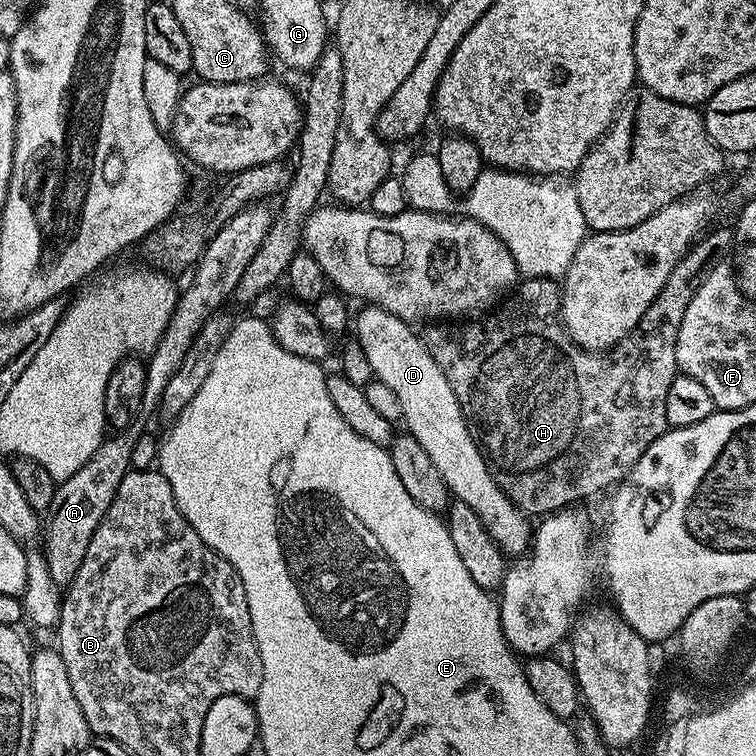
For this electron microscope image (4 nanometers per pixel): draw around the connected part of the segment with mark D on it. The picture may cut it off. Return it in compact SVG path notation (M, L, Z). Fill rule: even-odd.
M375 306L361 308L364 309L357 316L355 313L354 316L355 339L360 341L362 350L366 352L366 356L370 360L375 379L386 382L386 386L390 386L390 390L394 390L394 394L398 397L398 403L402 405L403 423L408 423L407 431L414 438L418 438L418 442L425 448L426 454L430 454L434 466L438 466L438 474L442 474L442 478L446 482L449 493L456 500L466 502L466 506L470 506L474 510L474 514L478 514L478 518L482 518L482 526L486 526L490 538L494 538L500 551L509 557L516 556L512 558L523 557L530 547L533 534L530 524L528 528L529 517L521 512L516 507L516 503L498 486L496 476L494 472L491 472L493 469L490 467L489 461L481 452L476 439L473 438L467 422L464 421L462 406L458 402L446 374L442 374L438 362L434 362L434 358L428 352L428 347L424 345L418 332L412 329L415 327L409 321L399 320L394 314Z

